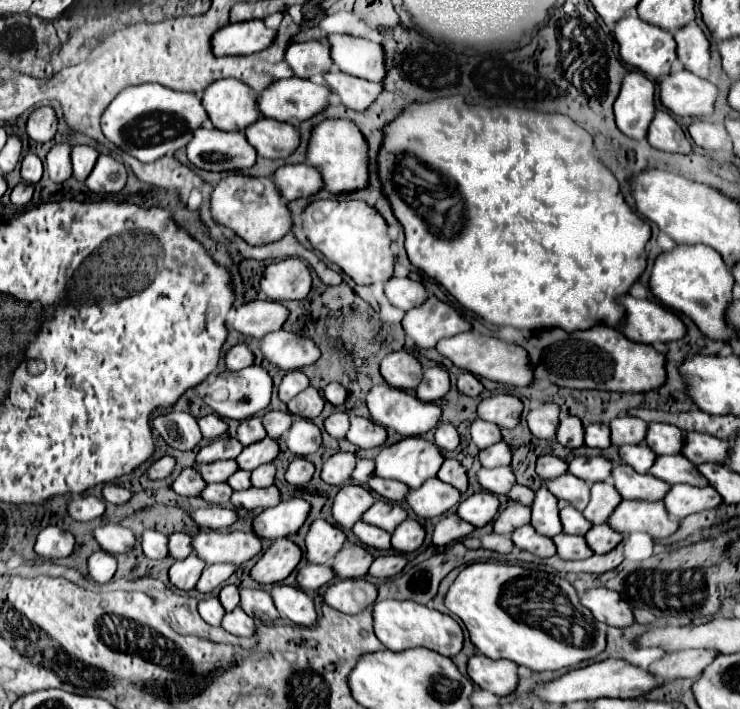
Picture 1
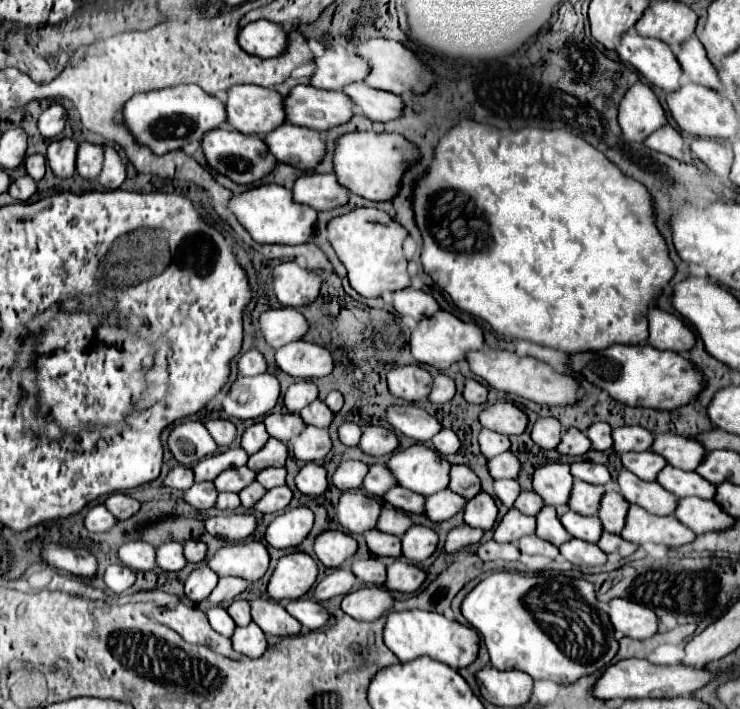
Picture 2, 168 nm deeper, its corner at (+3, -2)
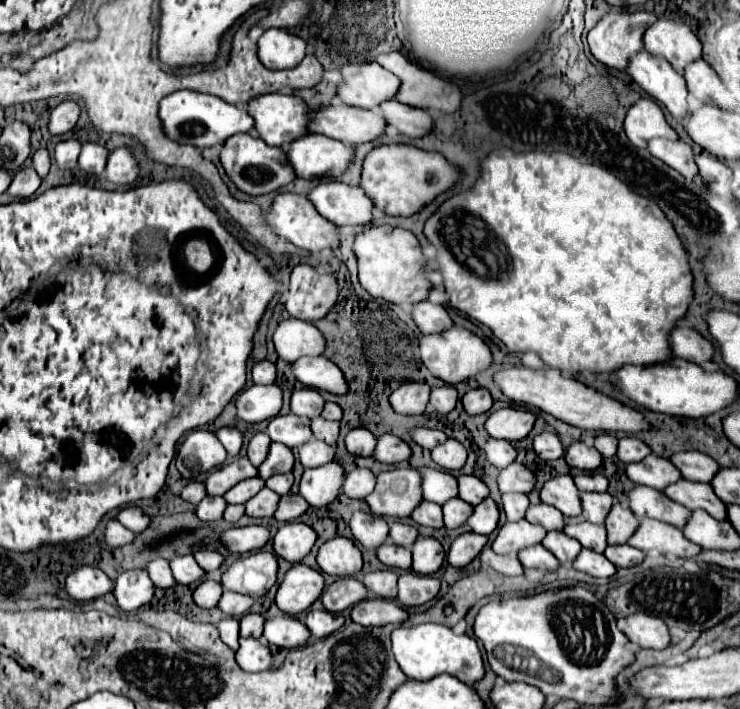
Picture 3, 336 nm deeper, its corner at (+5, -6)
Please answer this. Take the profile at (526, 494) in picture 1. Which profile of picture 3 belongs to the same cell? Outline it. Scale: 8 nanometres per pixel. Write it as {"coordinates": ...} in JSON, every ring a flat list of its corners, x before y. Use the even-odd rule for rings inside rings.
{"coordinates":[[537,503,537,505,529,505,527,513,525,513,525,519,529,523,535,523,535,525,541,525,545,527,547,531,551,529,557,529,561,531,563,529,563,513,557,511,555,507,547,505,547,503]]}

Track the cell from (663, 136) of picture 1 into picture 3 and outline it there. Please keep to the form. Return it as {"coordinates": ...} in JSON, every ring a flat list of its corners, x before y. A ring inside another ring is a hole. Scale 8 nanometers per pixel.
{"coordinates":[[651,139,649,151,663,163,671,165,675,171,679,171,683,177,691,179,697,175,697,165,693,159,691,145,683,141,669,141,669,139]]}

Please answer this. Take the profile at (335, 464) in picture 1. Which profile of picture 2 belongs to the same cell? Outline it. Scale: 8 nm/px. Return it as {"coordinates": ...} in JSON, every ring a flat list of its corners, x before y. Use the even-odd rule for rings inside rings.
{"coordinates":[[343,461,333,475,333,485,341,491,359,489,363,485,367,471,369,471,369,465,361,461]]}

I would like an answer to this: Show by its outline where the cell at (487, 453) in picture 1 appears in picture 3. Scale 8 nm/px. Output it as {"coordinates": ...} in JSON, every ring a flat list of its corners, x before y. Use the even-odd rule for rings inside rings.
{"coordinates":[[513,461,511,465,499,471,497,483,499,483,501,493,509,493,509,491,529,493,535,487,535,475,525,465]]}

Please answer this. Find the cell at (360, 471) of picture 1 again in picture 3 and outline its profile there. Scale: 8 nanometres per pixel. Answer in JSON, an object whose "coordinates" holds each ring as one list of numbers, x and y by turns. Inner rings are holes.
{"coordinates":[[409,467,379,473,375,489,365,497,371,511,383,517,409,517,421,499,419,473]]}

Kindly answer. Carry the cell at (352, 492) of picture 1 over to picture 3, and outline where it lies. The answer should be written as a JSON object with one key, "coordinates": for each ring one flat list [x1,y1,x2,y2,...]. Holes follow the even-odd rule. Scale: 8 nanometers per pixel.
{"coordinates":[[355,511,351,521,349,521,351,533,353,537,365,547,365,549,375,549,381,543,387,541,389,535,389,527,385,517,377,517,373,513,365,513,365,511]]}

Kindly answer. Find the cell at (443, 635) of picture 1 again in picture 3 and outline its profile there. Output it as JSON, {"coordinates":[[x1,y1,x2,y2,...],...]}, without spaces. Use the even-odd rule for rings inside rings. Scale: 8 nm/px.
{"coordinates":[[421,623,413,627,399,625,391,633,391,643,393,643,393,655,409,679,425,681,439,673,449,673,459,681,471,685,485,675,483,657,477,641,469,635,455,635,445,625,439,623]]}

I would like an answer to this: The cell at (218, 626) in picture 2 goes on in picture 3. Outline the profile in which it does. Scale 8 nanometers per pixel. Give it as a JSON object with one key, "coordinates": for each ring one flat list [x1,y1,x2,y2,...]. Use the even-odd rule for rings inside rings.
{"coordinates":[[225,617,225,619,219,621,217,629,219,629,219,635,221,635,223,643,229,645,235,651,239,647,239,643,237,643,237,639,239,639,239,621,231,619,231,617]]}

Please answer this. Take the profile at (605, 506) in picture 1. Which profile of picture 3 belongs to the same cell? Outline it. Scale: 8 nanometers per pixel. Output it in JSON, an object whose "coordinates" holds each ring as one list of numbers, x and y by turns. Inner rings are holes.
{"coordinates":[[615,501,605,519,605,525,607,525,607,543,621,545,621,543,627,543,627,539,635,533,639,519,633,515,631,509,627,509,619,501]]}

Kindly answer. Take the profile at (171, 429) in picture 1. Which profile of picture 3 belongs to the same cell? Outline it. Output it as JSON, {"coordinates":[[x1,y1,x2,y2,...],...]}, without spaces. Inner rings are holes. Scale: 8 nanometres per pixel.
{"coordinates":[[195,429,189,431,183,443,179,445,175,465,185,479,197,479,213,467,221,465,225,457,227,451,211,431]]}

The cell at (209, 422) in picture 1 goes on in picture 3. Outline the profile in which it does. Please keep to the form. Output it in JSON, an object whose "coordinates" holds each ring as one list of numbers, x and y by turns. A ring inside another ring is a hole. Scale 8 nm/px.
{"coordinates":[[221,427,217,433,217,439,221,441,221,445,227,449,227,453,231,457,235,457,241,451,243,445,243,435,235,429,235,427]]}

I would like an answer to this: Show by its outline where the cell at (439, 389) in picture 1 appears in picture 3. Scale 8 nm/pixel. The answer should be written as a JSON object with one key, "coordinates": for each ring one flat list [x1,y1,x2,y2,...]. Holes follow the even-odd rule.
{"coordinates":[[451,385,431,389,431,407,439,413,449,413,457,403,457,391]]}

